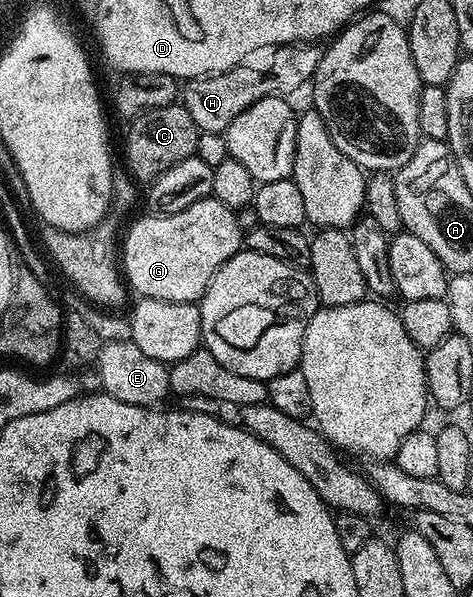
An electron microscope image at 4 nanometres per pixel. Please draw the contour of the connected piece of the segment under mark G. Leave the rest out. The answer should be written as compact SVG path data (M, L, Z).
M205 197L192 207L184 207L176 215L145 215L130 230L125 230L120 245L120 261L124 266L124 277L129 288L142 297L161 301L197 302L206 293L212 275L228 259L232 259L244 245L244 232L237 222L237 212L213 197Z

